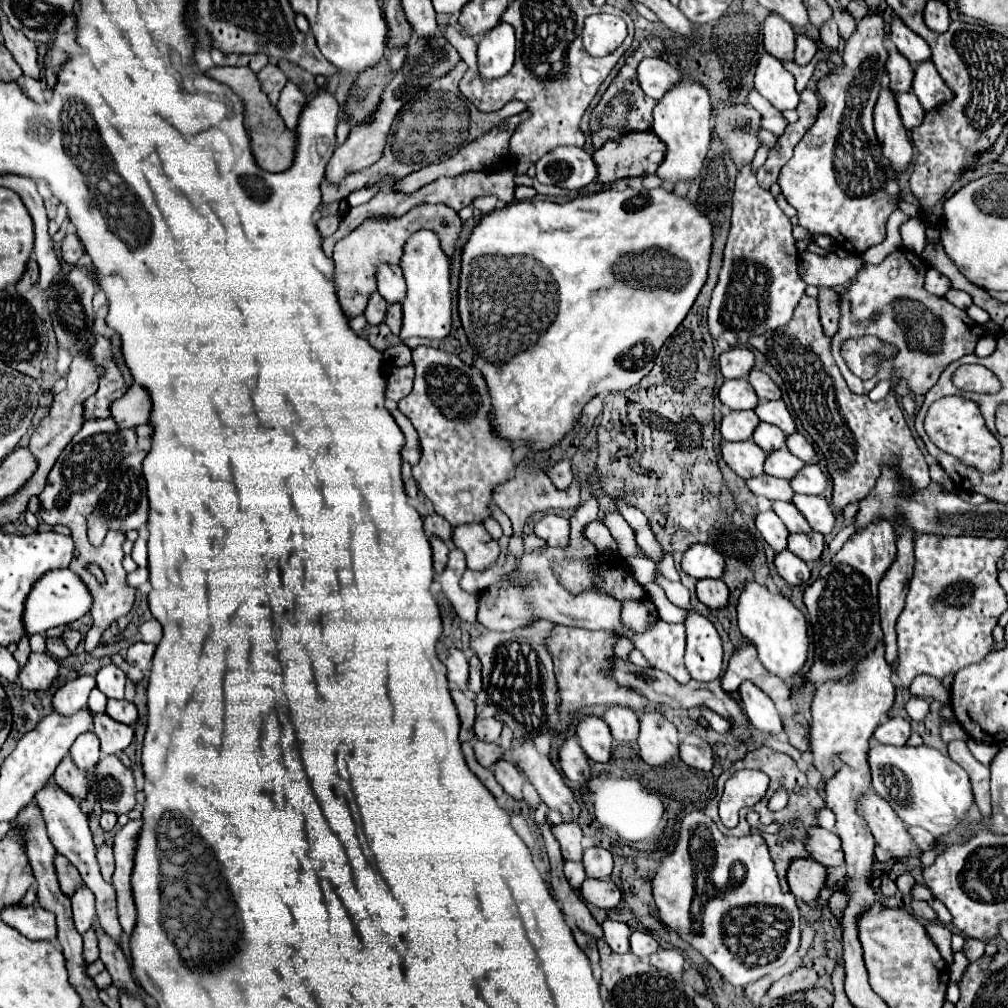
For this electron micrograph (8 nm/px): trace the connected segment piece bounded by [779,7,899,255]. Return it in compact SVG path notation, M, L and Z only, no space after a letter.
M869 7L855 33L847 39L843 65L817 81L823 109L779 175L783 195L797 209L799 225L811 235L829 235L853 255L861 255L885 239L885 223L899 207L897 173L883 155L873 129L873 107L881 89L879 79L889 57L883 45L885 35L883 13L877 7Z

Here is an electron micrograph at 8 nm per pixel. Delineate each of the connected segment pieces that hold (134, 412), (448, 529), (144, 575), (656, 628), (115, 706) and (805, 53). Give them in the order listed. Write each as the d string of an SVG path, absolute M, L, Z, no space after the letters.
M131 385L121 399L111 403L109 411L121 429L135 429L137 425L145 425L149 421L151 401L145 389Z
M425 501L425 507L427 507L425 533L427 533L429 537L439 537L439 539L443 539L445 543L451 543L453 527L447 525L447 521L443 521L443 517L439 517L439 515L433 511L433 505L431 505L429 501Z
M139 567L139 569L135 569L133 573L129 573L129 575L127 575L127 585L129 585L129 587L133 587L133 589L139 589L147 579L149 579L149 571Z
M657 621L647 633L631 635L629 639L657 669L669 673L679 683L691 681L687 673L683 655L685 655L685 627L681 623Z
M109 699L107 703L107 715L113 717L119 723L135 725L137 723L137 707L125 699Z
M797 35L797 51L795 51L795 63L797 65L807 65L815 53L817 53L819 45L815 39L807 37L807 35Z

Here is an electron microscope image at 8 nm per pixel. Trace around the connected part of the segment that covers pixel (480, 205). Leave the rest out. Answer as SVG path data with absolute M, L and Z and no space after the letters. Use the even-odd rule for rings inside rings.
M479 197L473 201L475 209L481 209L483 213L491 213L493 209L497 209L497 197Z

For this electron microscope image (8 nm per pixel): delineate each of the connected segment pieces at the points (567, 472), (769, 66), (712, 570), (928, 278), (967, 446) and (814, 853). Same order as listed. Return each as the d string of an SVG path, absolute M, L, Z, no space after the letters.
M561 459L553 465L547 465L545 467L545 473L547 477L553 481L553 485L557 489L567 489L573 481L573 471L571 471L571 463L567 459Z
M769 53L759 59L755 73L755 89L781 113L797 109L799 93L795 89L795 77L783 67L783 63Z
M693 545L685 551L681 567L695 579L721 579L725 571L725 559L721 553L711 549L711 545Z
M927 269L927 275L925 275L925 289L933 295L945 295L949 289L951 289L951 281L935 271L935 269Z
M963 399L963 405L957 407L957 421L955 427L925 427L931 441L935 445L955 457L959 457L965 465L971 465L975 469L983 469L983 473L993 473L999 467L999 441L993 437L993 433L985 427L983 413L979 411L979 405L975 401Z
M811 829L807 839L807 851L815 861L819 861L825 867L845 865L841 839L837 833L831 833L827 829Z

